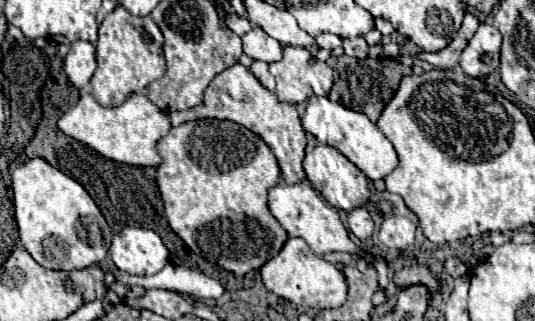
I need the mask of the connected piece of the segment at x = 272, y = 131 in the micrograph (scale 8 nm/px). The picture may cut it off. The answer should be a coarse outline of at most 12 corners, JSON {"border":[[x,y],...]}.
{"border":[[246,66],[208,84],[172,126],[232,120],[274,152],[286,184],[306,180],[306,132]]}

